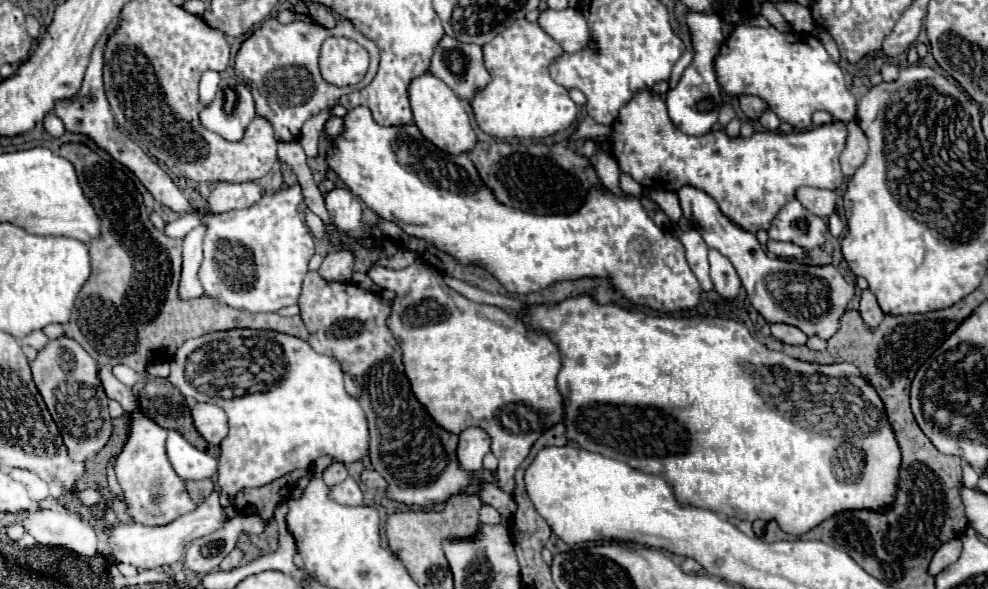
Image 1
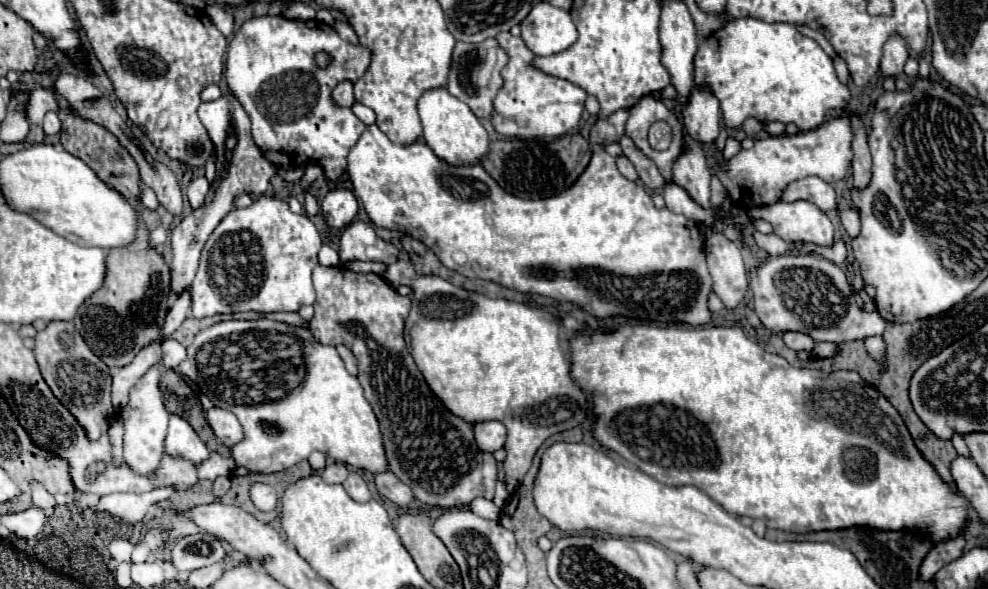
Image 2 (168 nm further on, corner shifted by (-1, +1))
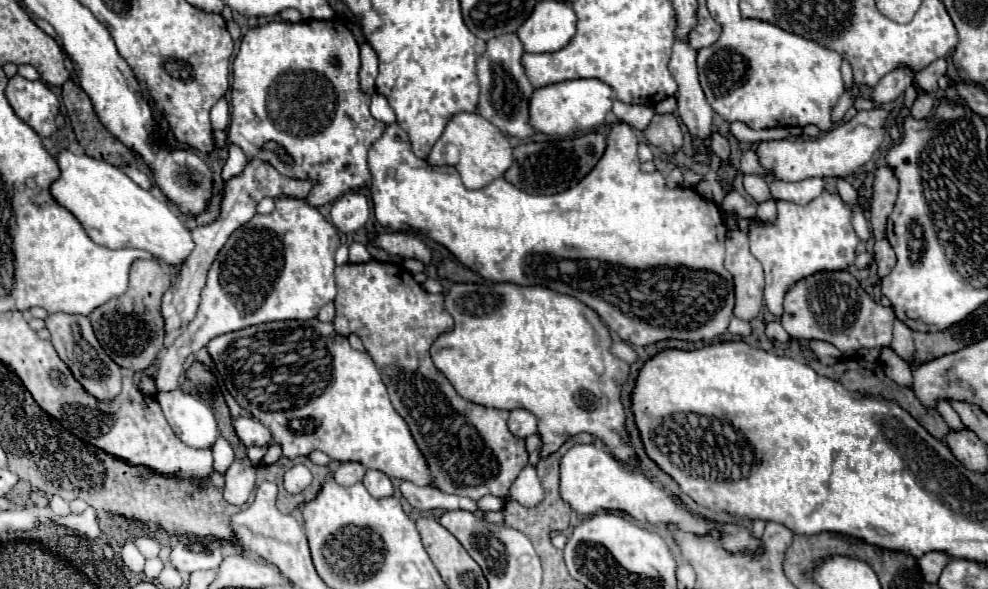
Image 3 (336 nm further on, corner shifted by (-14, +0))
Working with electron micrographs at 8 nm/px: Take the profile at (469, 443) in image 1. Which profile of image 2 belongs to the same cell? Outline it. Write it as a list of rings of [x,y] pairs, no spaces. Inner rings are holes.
[[[481,421],[481,423],[475,423],[475,443],[479,445],[479,449],[483,451],[497,451],[503,447],[505,443],[505,425],[501,421]]]

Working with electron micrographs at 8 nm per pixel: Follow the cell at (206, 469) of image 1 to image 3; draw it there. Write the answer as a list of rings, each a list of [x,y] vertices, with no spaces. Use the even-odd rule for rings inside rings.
[[[182,392],[156,394],[160,408],[172,426],[174,434],[192,448],[212,448],[218,438],[218,428],[212,410],[196,396]]]

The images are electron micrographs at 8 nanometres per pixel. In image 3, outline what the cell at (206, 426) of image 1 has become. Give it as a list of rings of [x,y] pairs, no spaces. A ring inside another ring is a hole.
[[[240,416],[234,420],[234,430],[242,444],[248,446],[268,446],[272,442],[272,436],[264,424],[250,416]]]

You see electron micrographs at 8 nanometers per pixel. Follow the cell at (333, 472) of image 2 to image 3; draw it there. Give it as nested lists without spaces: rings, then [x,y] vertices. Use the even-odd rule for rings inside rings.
[[[344,462],[336,472],[334,472],[334,480],[340,486],[352,486],[356,482],[362,480],[362,476],[366,474],[366,468],[358,462]]]

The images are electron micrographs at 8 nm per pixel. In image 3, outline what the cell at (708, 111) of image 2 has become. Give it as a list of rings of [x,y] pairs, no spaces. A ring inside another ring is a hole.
[[[714,130],[712,136],[710,136],[710,148],[712,148],[712,152],[714,152],[718,158],[722,158],[722,160],[726,160],[726,158],[730,156],[730,142],[728,142],[728,138],[726,138],[724,134],[720,134],[718,130]]]

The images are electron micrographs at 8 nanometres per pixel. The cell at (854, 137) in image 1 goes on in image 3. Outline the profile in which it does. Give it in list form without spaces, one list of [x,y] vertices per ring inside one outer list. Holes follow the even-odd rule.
[[[882,166],[874,174],[874,184],[872,184],[872,200],[870,200],[870,224],[876,240],[884,238],[886,230],[886,216],[892,212],[892,206],[896,202],[898,194],[898,180],[890,172],[890,168]]]

